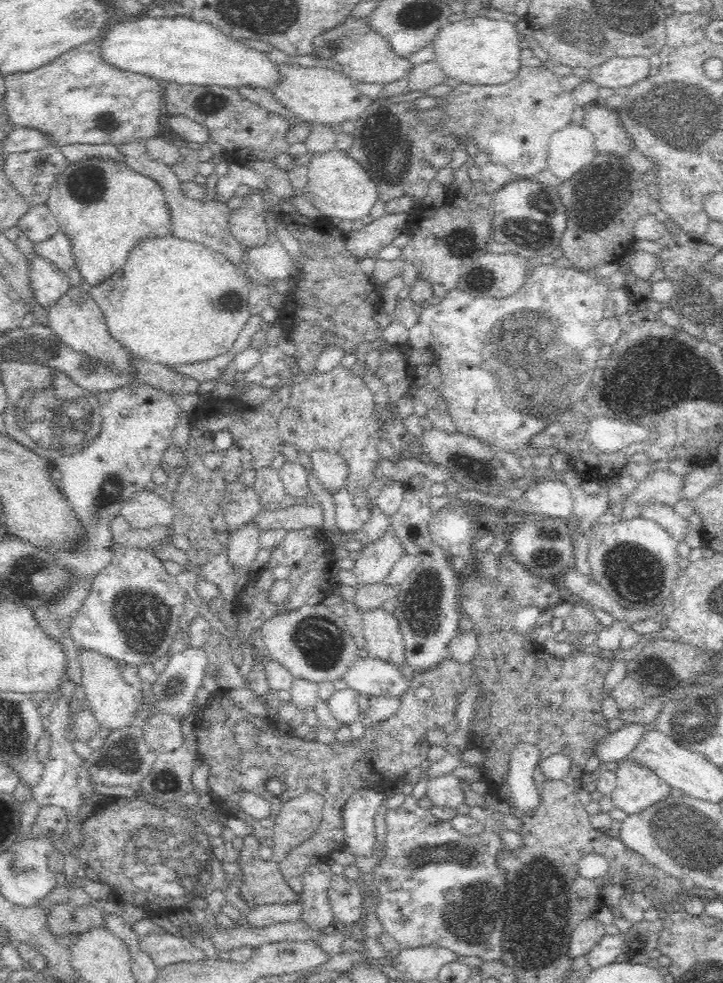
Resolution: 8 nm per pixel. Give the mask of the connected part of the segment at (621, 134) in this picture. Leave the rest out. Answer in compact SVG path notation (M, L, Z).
M603 102L592 104L585 108L583 125L594 135L595 149L598 153L627 158L632 143L620 122L617 109L610 109L604 106Z

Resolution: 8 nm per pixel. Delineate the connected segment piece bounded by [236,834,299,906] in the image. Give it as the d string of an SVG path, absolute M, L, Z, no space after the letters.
M251 834L243 839L243 844L236 864L241 878L239 896L245 903L262 906L296 902L298 894L284 880L278 863L258 856L259 840Z

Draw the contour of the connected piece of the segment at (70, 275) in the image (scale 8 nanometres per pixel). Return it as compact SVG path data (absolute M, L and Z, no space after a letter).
M58 232L45 242L34 244L33 250L41 258L52 262L58 270L66 274L70 284L84 287L83 279L75 264L70 241L62 232Z

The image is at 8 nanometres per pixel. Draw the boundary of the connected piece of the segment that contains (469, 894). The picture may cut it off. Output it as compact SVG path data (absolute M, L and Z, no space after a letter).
M407 797L403 803L395 809L387 810L386 814L386 841L385 856L381 863L377 863L373 869L373 884L379 891L379 903L375 910L378 920L383 926L383 932L389 938L396 942L400 950L410 950L420 947L438 947L447 948L454 951L459 956L477 956L483 962L500 961L503 951L503 928L505 927L506 905L507 905L507 887L505 872L497 865L497 854L504 848L502 838L499 834L493 833L487 828L478 835L464 836L454 827L450 821L442 821L435 818L428 809L422 808L421 802L414 801L414 798Z

